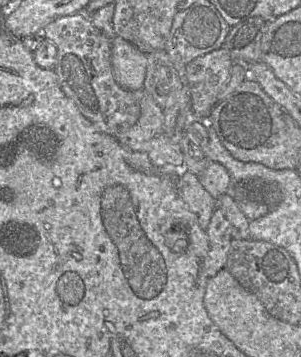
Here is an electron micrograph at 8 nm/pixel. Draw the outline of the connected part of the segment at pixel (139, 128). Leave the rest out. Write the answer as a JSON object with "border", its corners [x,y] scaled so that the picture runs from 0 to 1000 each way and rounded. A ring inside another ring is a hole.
{"border":[[[482,249],[439,261],[468,303],[462,333],[422,364],[395,364],[379,384],[425,417],[485,429],[522,468],[578,465],[611,473],[598,406],[571,395],[548,370],[542,303]]]}

